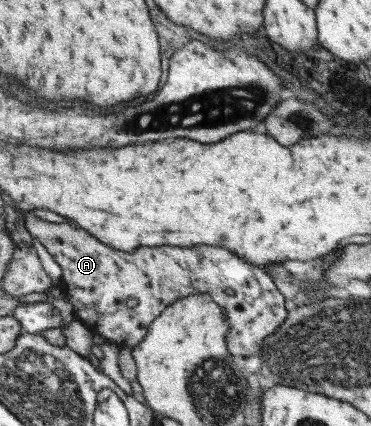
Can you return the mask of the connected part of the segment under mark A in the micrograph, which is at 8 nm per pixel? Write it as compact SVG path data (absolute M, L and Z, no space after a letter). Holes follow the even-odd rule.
M30 211L26 212L25 223L32 238L38 239L62 268L62 280L58 289L64 292L64 298L74 306L76 318L86 324L94 334L104 335L106 339L114 341L114 344L118 343L118 323L120 323L120 343L132 348L132 345L138 345L144 339L149 325L170 304L194 294L209 294L212 300L222 308L229 325L226 347L232 355L240 355L243 358L259 355L262 340L273 334L288 317L285 307L286 299L278 291L265 269L254 266L229 251L225 252L225 247L222 245L138 247L134 249L134 252L125 254L106 246L106 243L96 240L90 232L76 225L42 221ZM130 298L136 299L136 307L127 306Z

